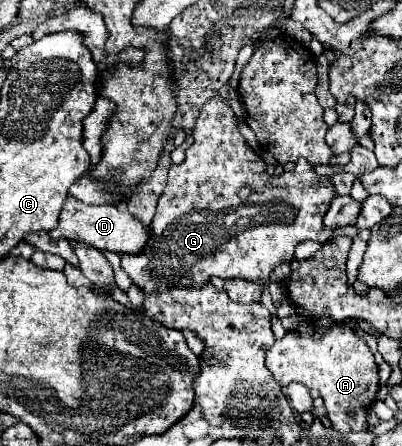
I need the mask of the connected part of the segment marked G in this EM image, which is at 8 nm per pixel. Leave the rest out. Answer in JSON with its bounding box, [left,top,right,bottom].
[121,95,337,295]

